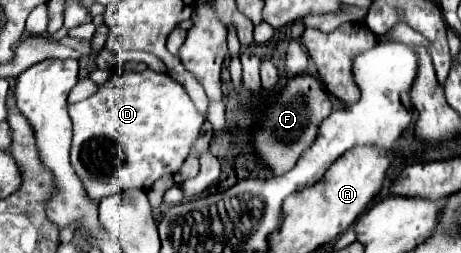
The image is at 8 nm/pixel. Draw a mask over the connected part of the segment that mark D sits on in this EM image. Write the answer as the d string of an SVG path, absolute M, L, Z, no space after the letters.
M154 70L112 74L96 94L68 108L73 130L70 161L92 200L128 188L148 190L162 174L180 170L204 122L186 90Z

